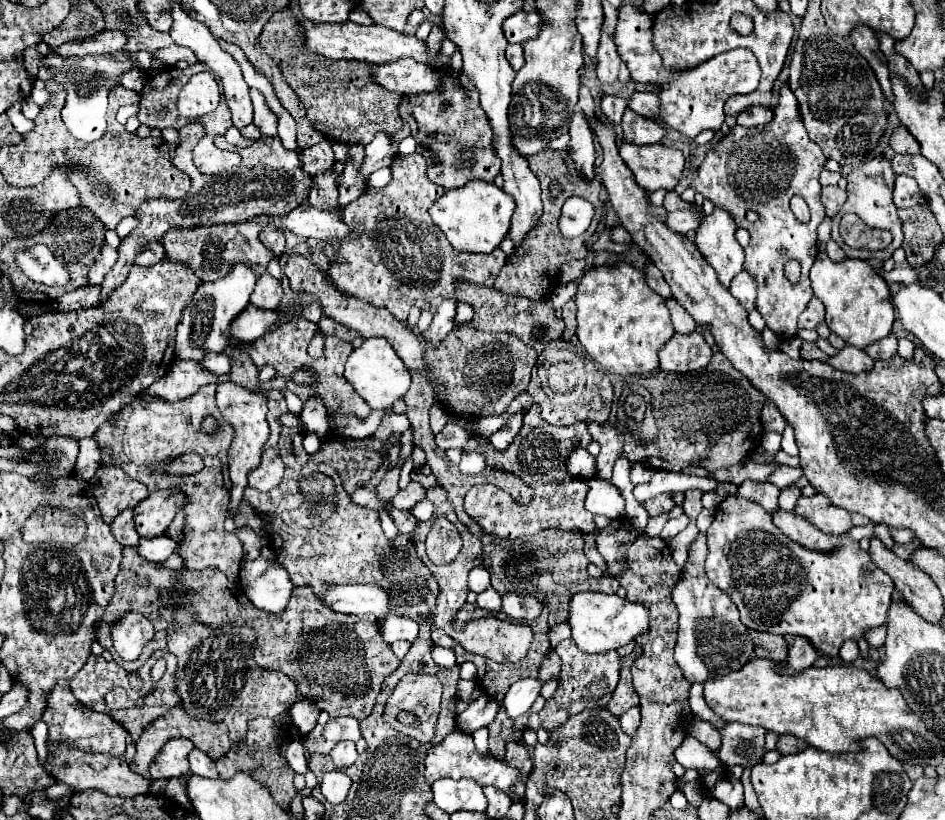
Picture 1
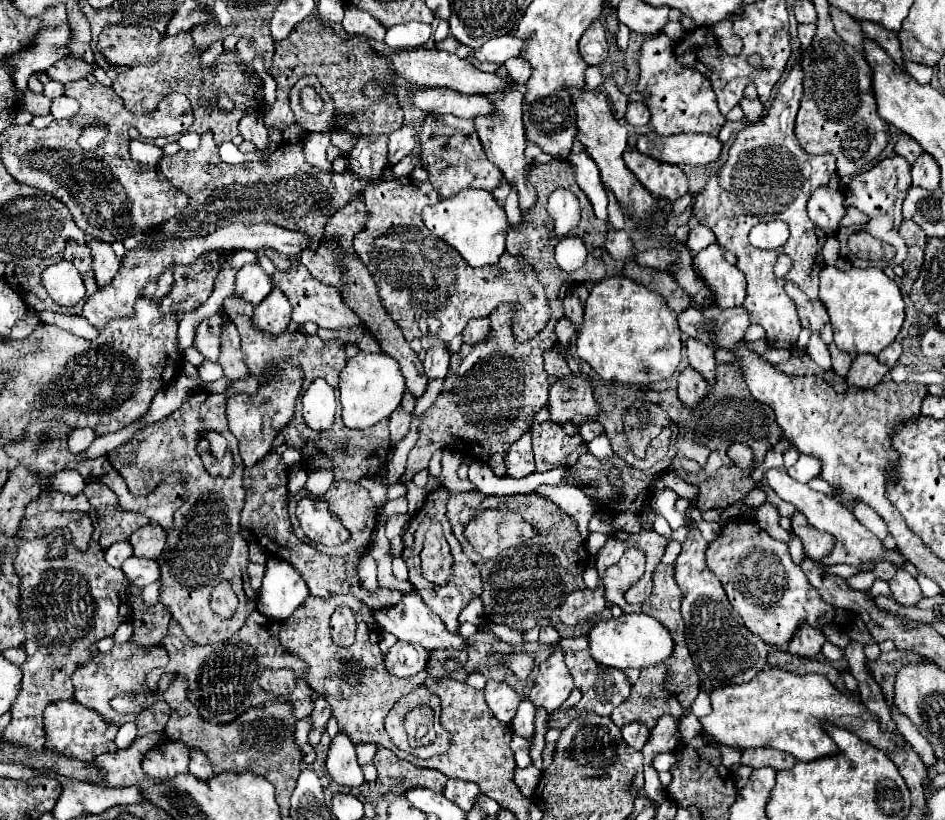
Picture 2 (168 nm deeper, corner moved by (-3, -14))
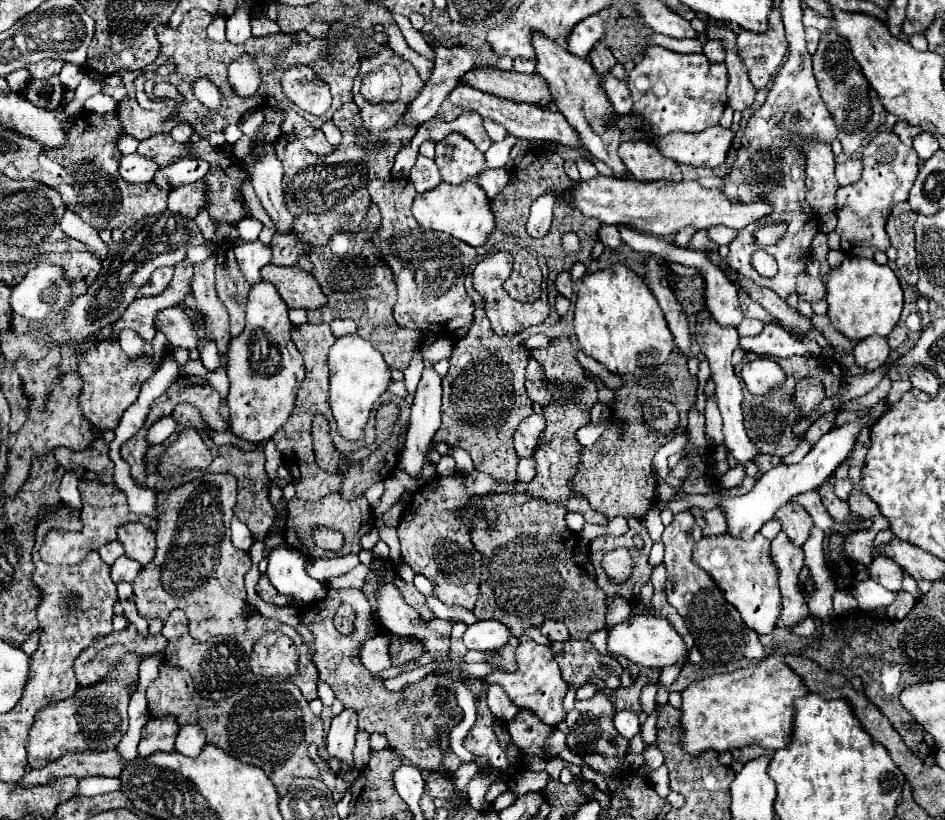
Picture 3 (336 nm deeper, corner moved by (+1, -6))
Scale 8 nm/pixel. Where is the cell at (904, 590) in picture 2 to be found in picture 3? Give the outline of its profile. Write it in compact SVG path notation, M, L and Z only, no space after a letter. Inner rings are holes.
M875 557L869 565L869 577L889 591L901 591L901 567L889 557Z

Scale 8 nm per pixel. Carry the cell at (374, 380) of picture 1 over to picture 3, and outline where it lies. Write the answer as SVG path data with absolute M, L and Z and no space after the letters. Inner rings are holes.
M359 335L339 337L329 349L329 405L337 431L349 441L361 441L365 437L365 425L369 421L369 411L381 393L387 391L391 377L383 355Z

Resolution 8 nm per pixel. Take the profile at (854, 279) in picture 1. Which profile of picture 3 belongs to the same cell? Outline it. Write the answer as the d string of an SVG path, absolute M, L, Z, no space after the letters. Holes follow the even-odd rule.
M845 257L839 269L829 271L827 281L829 319L847 339L861 341L869 335L889 335L897 325L903 309L903 291L897 275L889 265L877 265L873 259Z

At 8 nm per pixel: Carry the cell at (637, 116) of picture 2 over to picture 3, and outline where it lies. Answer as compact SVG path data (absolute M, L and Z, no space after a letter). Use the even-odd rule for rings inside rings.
M607 73L601 77L601 87L603 87L607 99L613 103L617 115L625 115L625 111L631 111L633 103L631 103L631 95L629 95L625 81L619 81L611 73Z

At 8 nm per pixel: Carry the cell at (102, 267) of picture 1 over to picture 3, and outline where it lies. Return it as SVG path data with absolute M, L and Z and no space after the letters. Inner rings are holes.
M65 209L65 215L63 215L63 219L61 219L61 229L63 229L63 233L65 233L67 237L77 239L77 241L83 241L95 257L103 259L103 257L107 255L107 245L99 239L97 229L91 227L89 223L85 223L85 221L83 221L77 213L73 213L71 209Z

